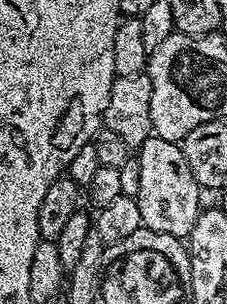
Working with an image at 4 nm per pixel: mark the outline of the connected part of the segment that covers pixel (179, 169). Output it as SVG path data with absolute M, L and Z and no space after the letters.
M153 135L139 145L138 153L140 166L136 202L138 211L142 211L143 228L181 239L187 238L202 212L202 190L190 171L190 163L186 163L183 148L175 141Z

